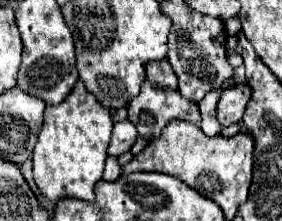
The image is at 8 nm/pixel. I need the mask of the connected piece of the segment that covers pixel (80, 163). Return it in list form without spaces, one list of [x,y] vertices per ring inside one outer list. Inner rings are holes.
[[[81,80],[75,84],[65,102],[47,106],[45,122],[33,150],[33,178],[47,200],[53,204],[61,198],[77,198],[85,202],[95,200],[93,190],[103,176],[111,128],[113,120],[109,110],[105,110],[97,98],[87,92]]]

